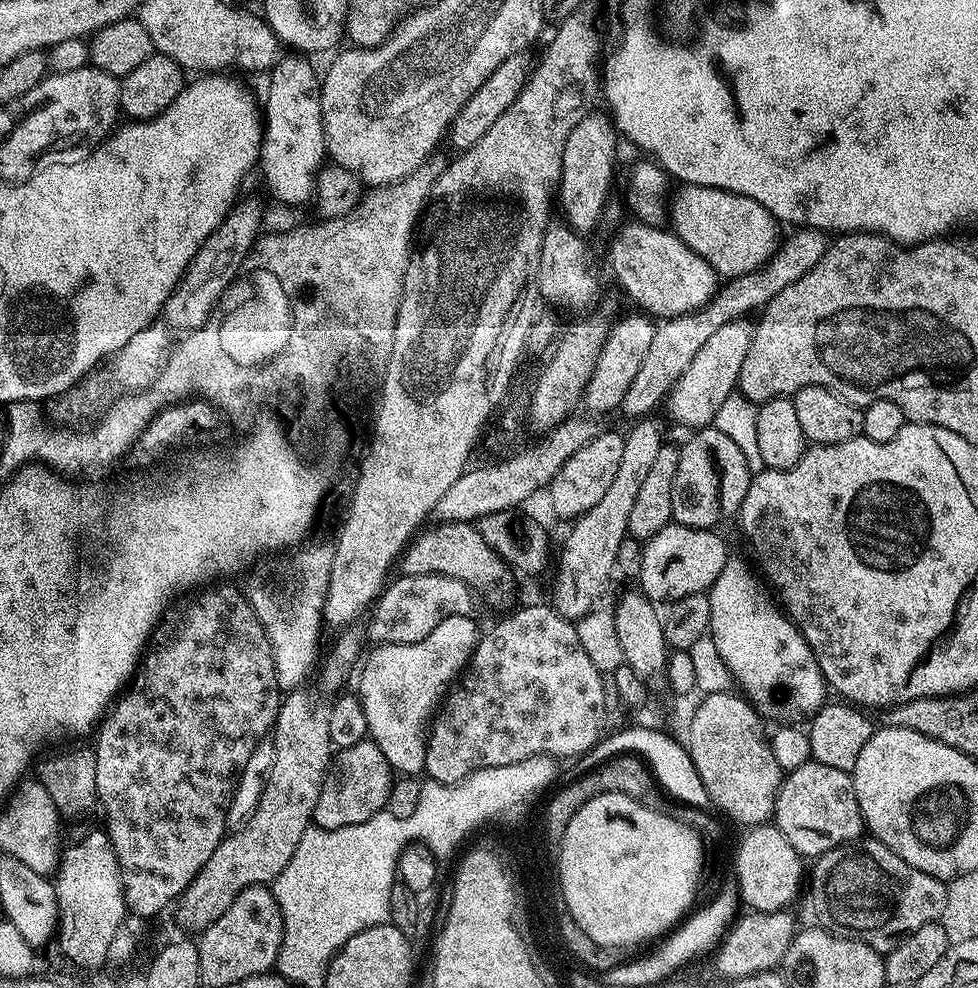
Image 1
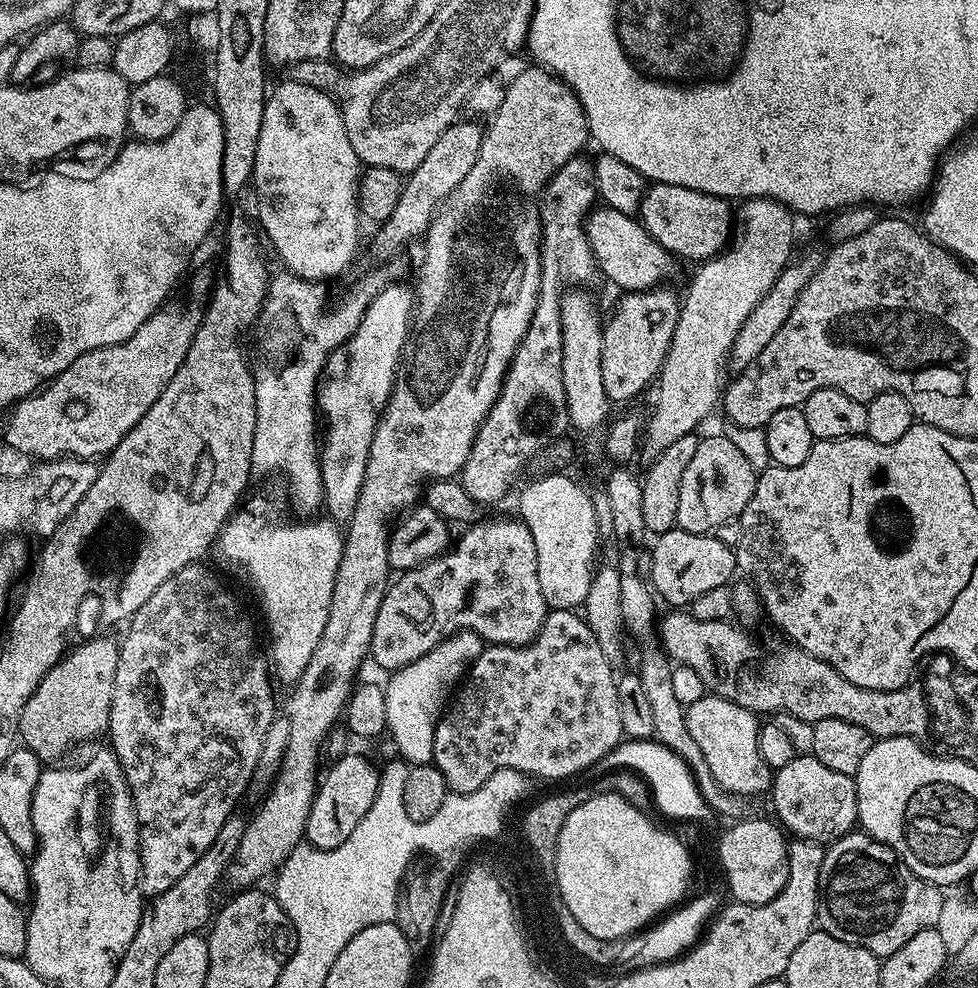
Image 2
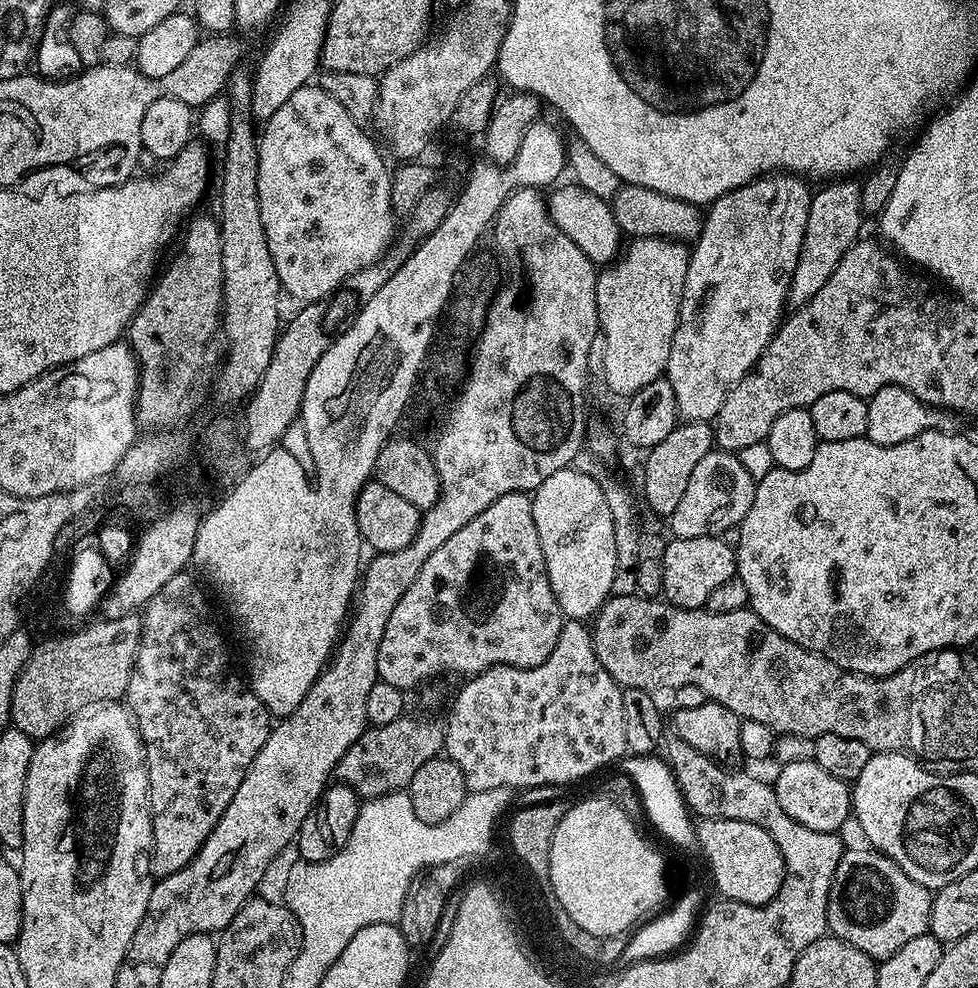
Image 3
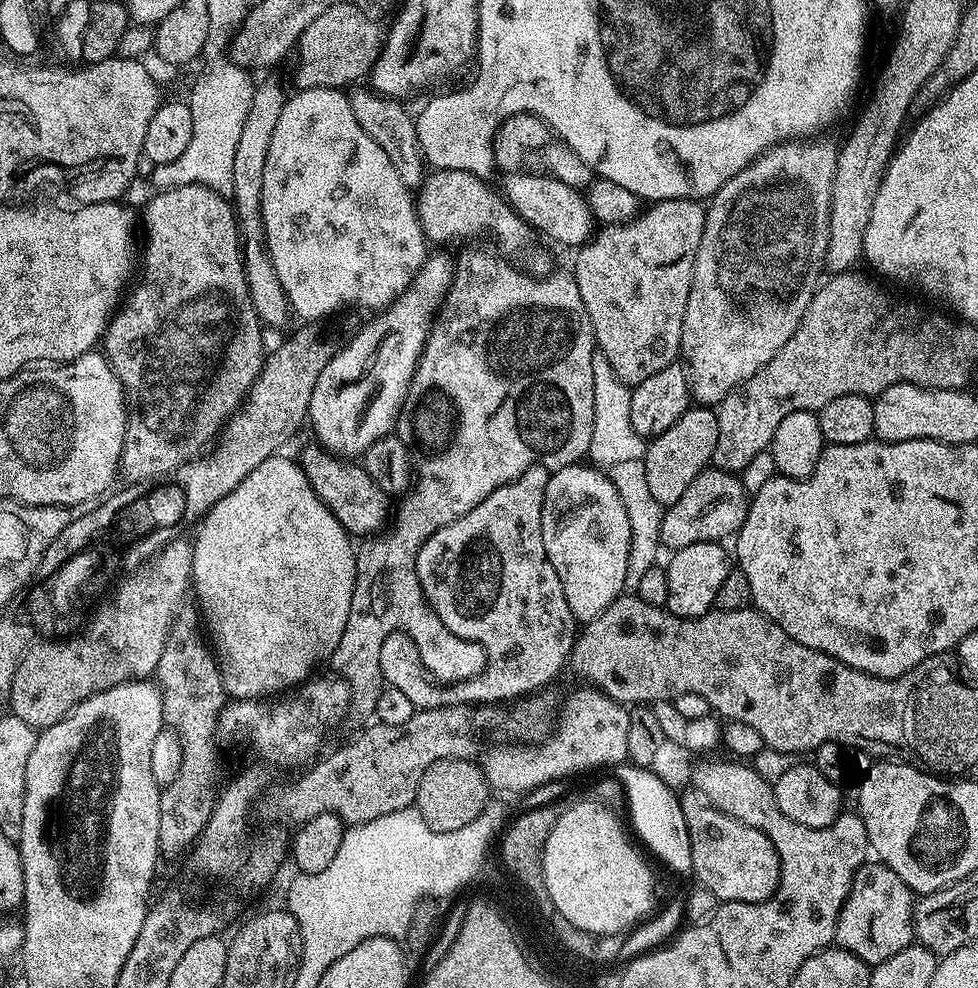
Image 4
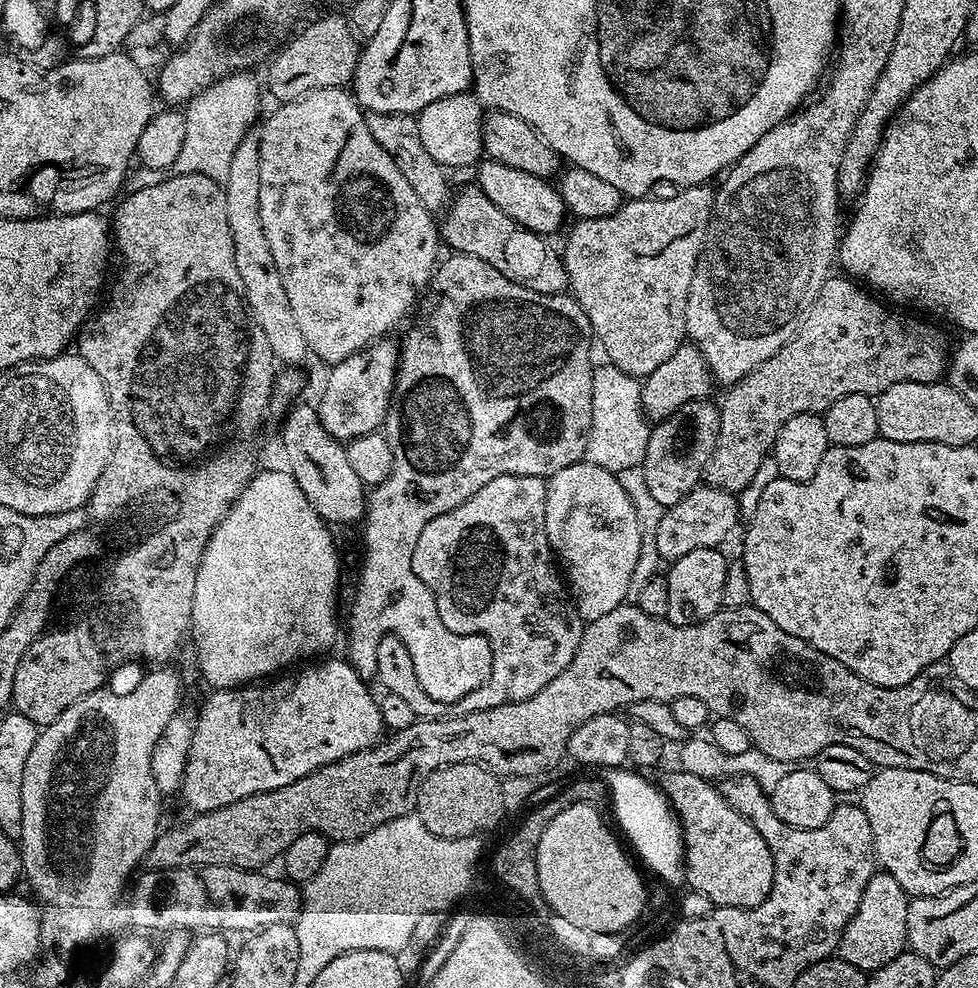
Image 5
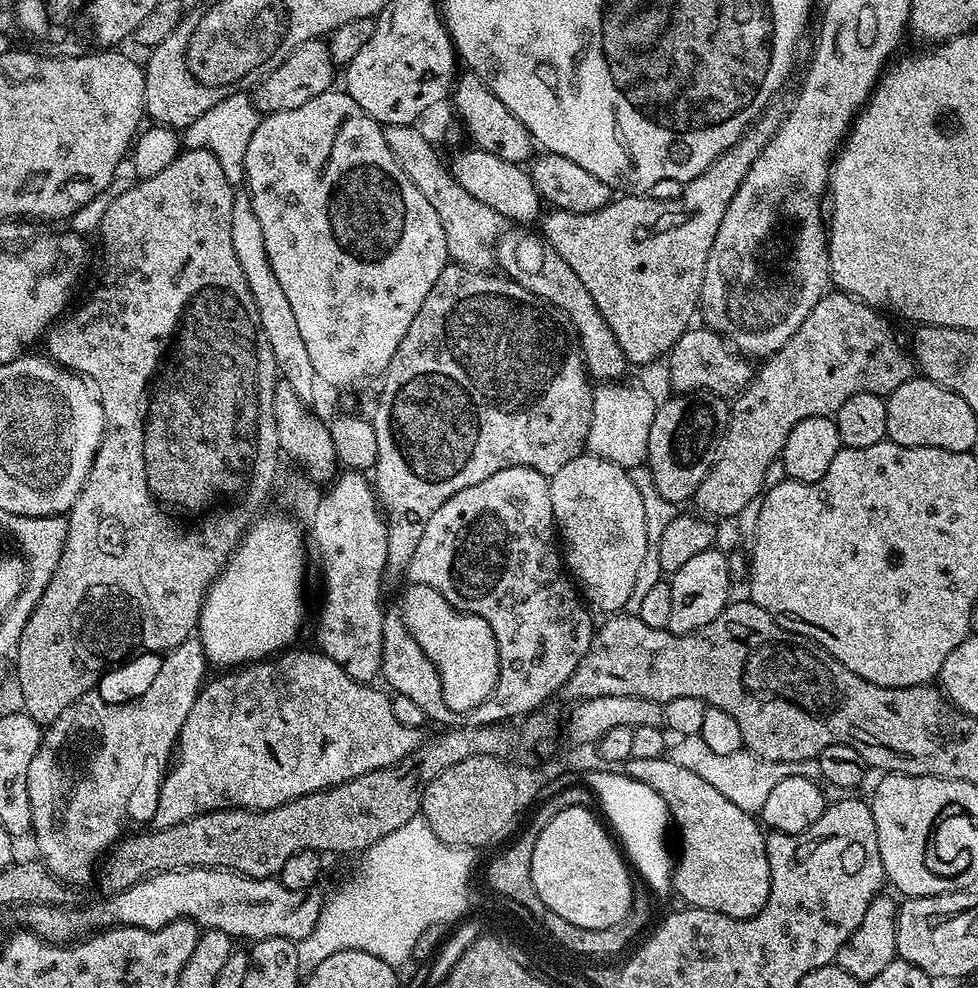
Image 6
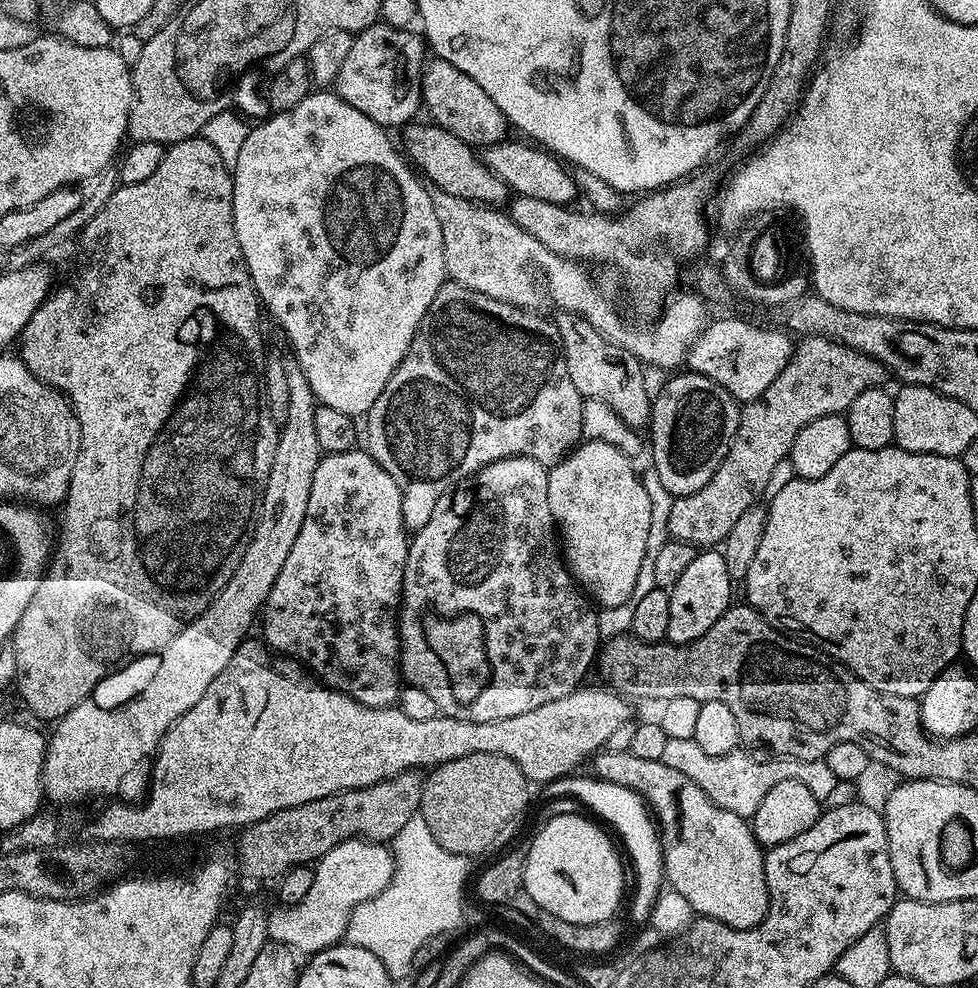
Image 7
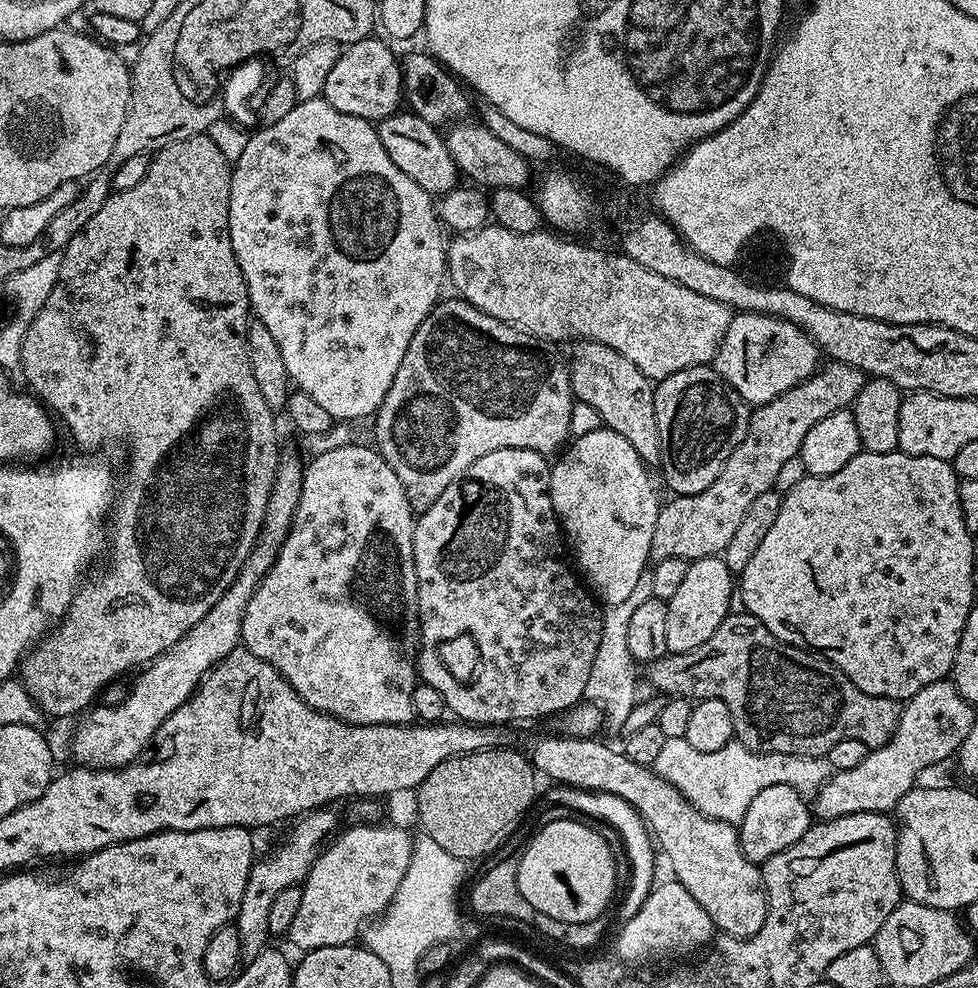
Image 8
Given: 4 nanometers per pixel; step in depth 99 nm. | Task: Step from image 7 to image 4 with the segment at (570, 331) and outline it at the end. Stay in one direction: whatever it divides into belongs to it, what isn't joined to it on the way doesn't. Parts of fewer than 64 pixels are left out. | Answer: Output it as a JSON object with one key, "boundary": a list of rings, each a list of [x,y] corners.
{"boundary":[[[437,168],[429,171],[414,196],[416,217],[420,220],[425,241],[458,240],[462,236],[480,236],[484,231],[488,231],[500,243],[501,249],[499,248],[499,251],[513,265],[519,266],[528,274],[547,273],[553,267],[553,265],[551,266],[552,260],[536,245],[536,239],[538,239],[537,233],[513,210],[511,204],[508,203],[507,199],[497,189],[496,193],[494,189],[487,188],[484,184],[487,183],[481,177],[470,174],[468,170]]]}

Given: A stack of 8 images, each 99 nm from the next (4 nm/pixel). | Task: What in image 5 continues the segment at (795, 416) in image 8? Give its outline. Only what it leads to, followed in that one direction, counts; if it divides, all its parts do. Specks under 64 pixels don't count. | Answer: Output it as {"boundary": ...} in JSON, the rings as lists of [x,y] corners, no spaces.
{"boundary":[[[833,275],[824,283],[818,298],[814,298],[814,306],[810,306],[794,338],[786,342],[786,346],[782,346],[778,354],[766,358],[766,362],[758,365],[750,375],[743,376],[725,391],[728,393],[725,394],[724,401],[719,401],[718,404],[718,442],[702,477],[707,487],[720,488],[733,494],[746,490],[760,463],[771,453],[778,438],[778,430],[782,430],[782,426],[786,426],[786,422],[790,422],[794,414],[822,414],[827,408],[834,406],[838,398],[846,398],[846,394],[875,397],[898,382],[934,384],[945,375],[950,363],[950,348],[944,345],[944,336],[938,329],[931,328],[926,321],[915,320],[912,316],[887,316],[883,306],[876,304],[875,298],[871,296],[873,293],[867,287],[861,286],[855,279],[840,276]]]}

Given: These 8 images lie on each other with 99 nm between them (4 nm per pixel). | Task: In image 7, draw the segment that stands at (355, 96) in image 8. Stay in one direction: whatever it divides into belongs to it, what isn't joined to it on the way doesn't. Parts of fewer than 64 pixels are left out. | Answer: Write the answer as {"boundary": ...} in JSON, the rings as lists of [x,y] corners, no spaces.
{"boundary":[[[385,22],[355,33],[350,55],[342,62],[342,70],[338,70],[334,85],[336,95],[354,106],[354,110],[362,110],[366,118],[385,130],[407,125],[415,117],[412,115],[422,108],[420,73],[426,63],[426,44],[417,33],[416,36],[407,27],[392,28]]]}

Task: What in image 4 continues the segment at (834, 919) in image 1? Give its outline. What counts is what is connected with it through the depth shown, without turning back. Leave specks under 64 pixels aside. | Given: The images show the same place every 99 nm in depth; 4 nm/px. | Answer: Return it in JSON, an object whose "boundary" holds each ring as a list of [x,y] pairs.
{"boundary":[[[865,862],[854,874],[848,897],[844,899],[840,919],[836,921],[835,943],[869,966],[886,962],[886,958],[894,958],[894,954],[898,954],[898,950],[902,950],[908,944],[913,943],[913,911],[914,893],[911,888],[906,886],[906,882],[902,882],[902,878],[898,878],[898,874],[894,874],[894,870],[890,870],[885,864]]]}

